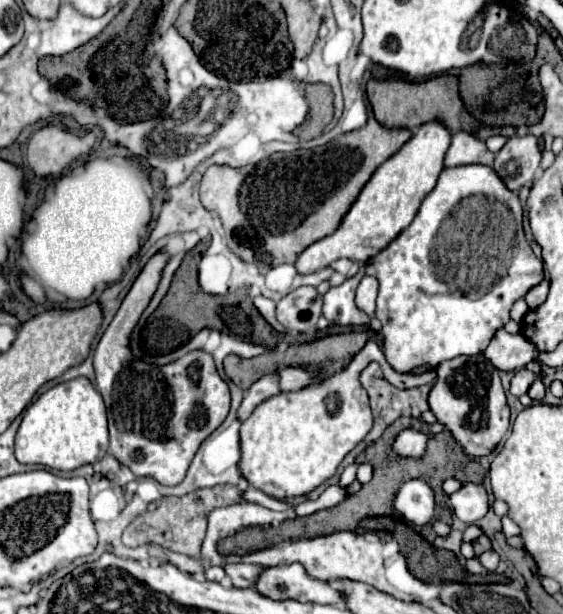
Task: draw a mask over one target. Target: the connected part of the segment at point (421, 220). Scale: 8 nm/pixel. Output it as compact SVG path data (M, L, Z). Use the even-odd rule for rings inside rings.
M462 165L444 169L438 177L436 187L422 201L414 221L374 259L366 261L356 277L346 279L338 287L330 287L330 291L324 295L324 317L328 321L338 325L368 325L368 315L360 311L354 303L356 287L364 275L374 275L380 283L376 299L376 317L382 321L384 327L384 343L388 343L388 363L400 373L424 373L436 369L438 363L446 359L482 353L488 347L494 331L508 323L514 301L524 297L526 291L530 291L544 279L542 261L534 255L522 233L522 207L518 195L506 191L506 187L502 187L502 179L498 179L498 175L494 175L494 169L486 165ZM472 195L496 197L502 203L508 203L518 225L516 243L512 247L512 261L504 277L478 299L472 299L462 291L438 291L436 275L430 269L430 251L442 221L464 197ZM450 293L458 293L456 305L454 301L446 301ZM460 297L464 307L460 307Z

